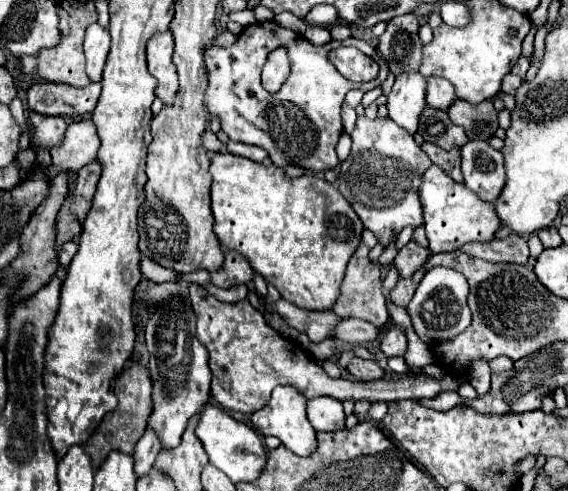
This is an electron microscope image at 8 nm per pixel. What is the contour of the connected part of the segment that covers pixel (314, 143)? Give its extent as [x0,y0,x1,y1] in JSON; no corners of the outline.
[205,21,389,173]

